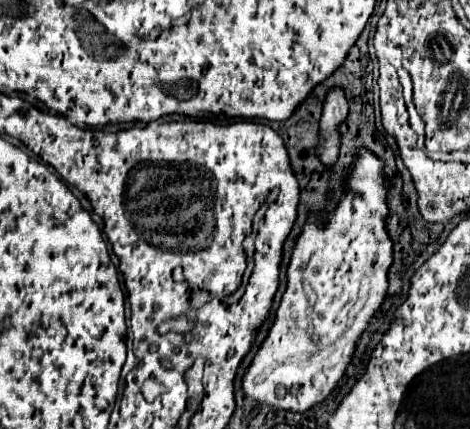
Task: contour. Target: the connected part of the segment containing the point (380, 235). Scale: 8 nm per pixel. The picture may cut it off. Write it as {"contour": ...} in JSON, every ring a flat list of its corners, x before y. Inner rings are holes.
{"contour":[[359,149,353,169,347,177,347,193,337,203,335,211,327,217,323,225,313,225,315,223,313,217,307,221,309,227,305,225,301,237,297,239,287,269,289,287,277,309,281,315,277,313,275,327,271,327,269,337,265,339,259,355,253,359,251,367,245,373,243,391,247,397,259,403,269,403,275,409,307,411,313,405,321,403,333,391,337,381,343,377,351,361,351,355,355,351,355,343,359,335,365,331,365,327,369,325,369,321,373,319,373,315,377,313,377,309,381,307,387,295,387,269,391,265,393,243,385,229,385,217,387,217,385,185,387,181,383,177,381,159,367,149]]}

